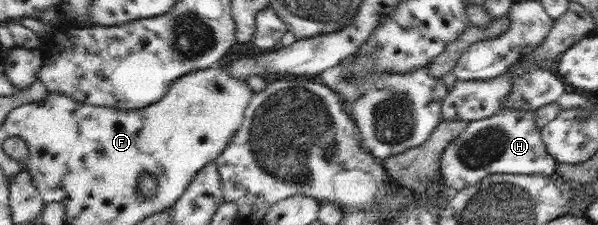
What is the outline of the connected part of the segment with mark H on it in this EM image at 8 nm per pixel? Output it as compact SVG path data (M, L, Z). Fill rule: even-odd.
M512 109L498 110L490 117L468 122L468 126L454 139L440 157L440 172L446 185L454 191L461 191L475 185L492 174L555 174L557 162L548 154L543 143L541 131L538 130L536 114L531 110Z

